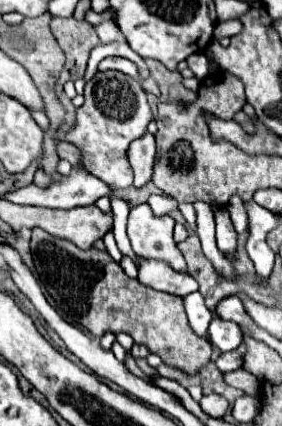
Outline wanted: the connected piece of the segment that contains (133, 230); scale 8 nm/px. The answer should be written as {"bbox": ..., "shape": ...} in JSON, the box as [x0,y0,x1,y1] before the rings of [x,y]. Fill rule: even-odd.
{"bbox":[128,205,188,273],"shape":[[[136,205],[128,217],[128,237],[132,249],[142,259],[168,263],[178,273],[188,273],[186,261],[172,237],[174,219],[170,215],[156,217],[150,205]]]}

